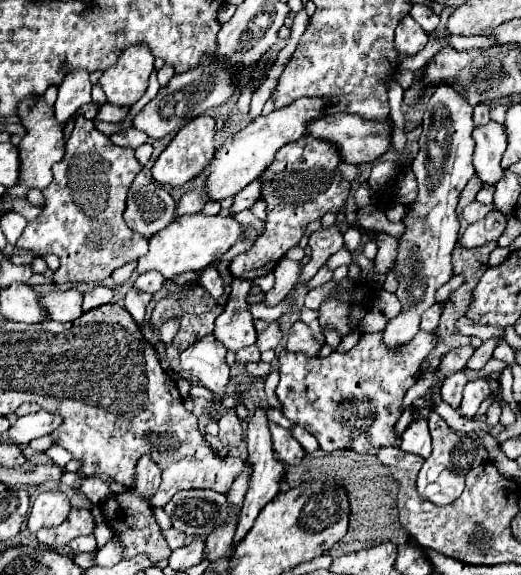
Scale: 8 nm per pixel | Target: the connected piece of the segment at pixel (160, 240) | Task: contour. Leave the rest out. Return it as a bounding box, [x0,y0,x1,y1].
[137,213,259,279]

